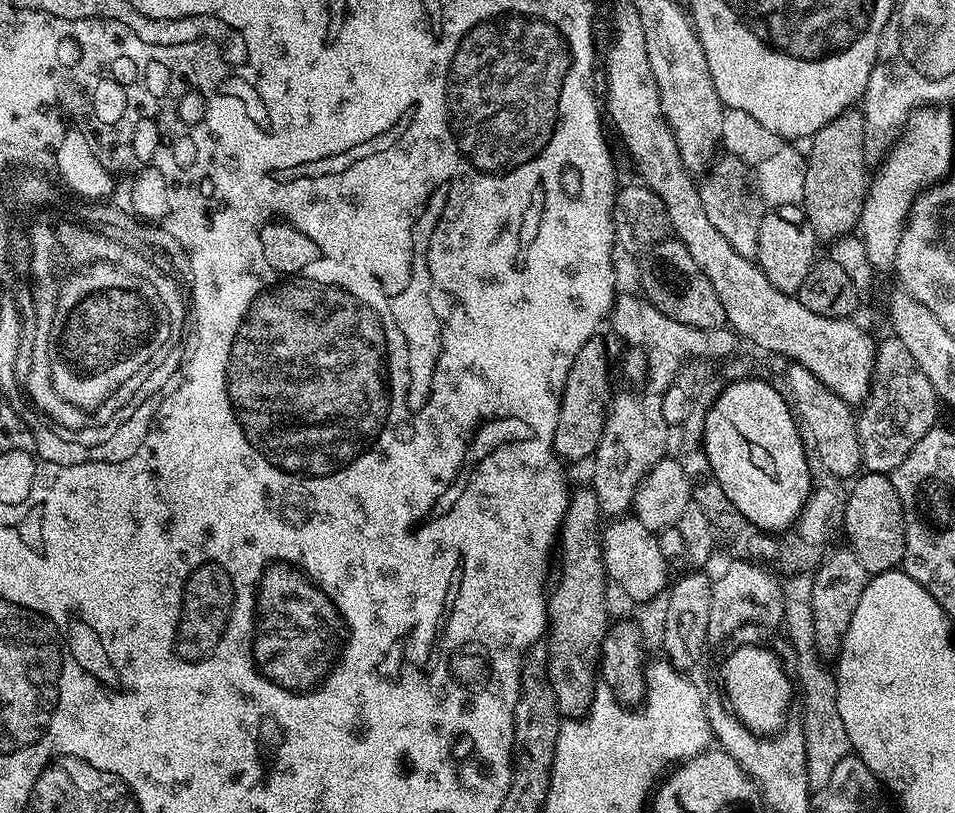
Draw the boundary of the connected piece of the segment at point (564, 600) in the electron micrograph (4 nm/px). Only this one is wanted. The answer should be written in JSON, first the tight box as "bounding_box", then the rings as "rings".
{"bounding_box":[548,486,610,718],"rings":[[[590,486],[571,493],[558,537],[560,577],[555,577],[548,602],[548,681],[556,695],[556,706],[564,718],[588,714],[598,687],[598,661],[604,635],[608,633],[608,588],[610,581],[604,569],[600,549],[602,513],[598,498]]]}

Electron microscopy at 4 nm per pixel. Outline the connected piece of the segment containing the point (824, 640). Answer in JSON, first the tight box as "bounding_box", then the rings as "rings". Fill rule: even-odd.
{"bounding_box":[812,546,870,658],"rings":[[[850,546],[843,547],[833,547],[812,573],[815,649],[824,658],[840,655],[850,618],[854,618],[854,610],[858,610],[858,598],[862,598],[862,590],[866,590],[870,579],[866,566],[858,562],[858,554],[854,554]]]}

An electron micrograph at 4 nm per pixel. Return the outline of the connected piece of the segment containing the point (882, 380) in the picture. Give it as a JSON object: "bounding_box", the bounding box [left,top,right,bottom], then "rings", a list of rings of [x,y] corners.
{"bounding_box":[856,334,938,474],"rings":[[[888,334],[884,341],[881,339],[876,346],[876,361],[872,367],[872,385],[868,391],[868,399],[859,405],[856,416],[861,465],[869,472],[885,474],[890,474],[898,466],[902,466],[910,450],[914,450],[914,446],[918,446],[918,442],[926,438],[928,431],[937,427],[936,404],[938,405],[938,397],[934,386],[930,386],[930,378],[926,378],[926,374],[918,370],[914,357],[910,355],[910,350],[906,350],[902,338]]]}

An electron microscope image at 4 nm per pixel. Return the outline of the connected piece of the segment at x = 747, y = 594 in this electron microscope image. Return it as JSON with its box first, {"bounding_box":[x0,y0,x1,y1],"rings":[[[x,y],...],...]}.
{"bounding_box":[708,560,784,641],"rings":[[[732,560],[729,568],[712,582],[712,593],[710,594],[710,622],[708,623],[709,641],[724,640],[732,636],[743,624],[772,624],[781,619],[782,605],[784,602],[784,589],[781,581],[771,571],[767,572],[765,565],[751,560]]]}

